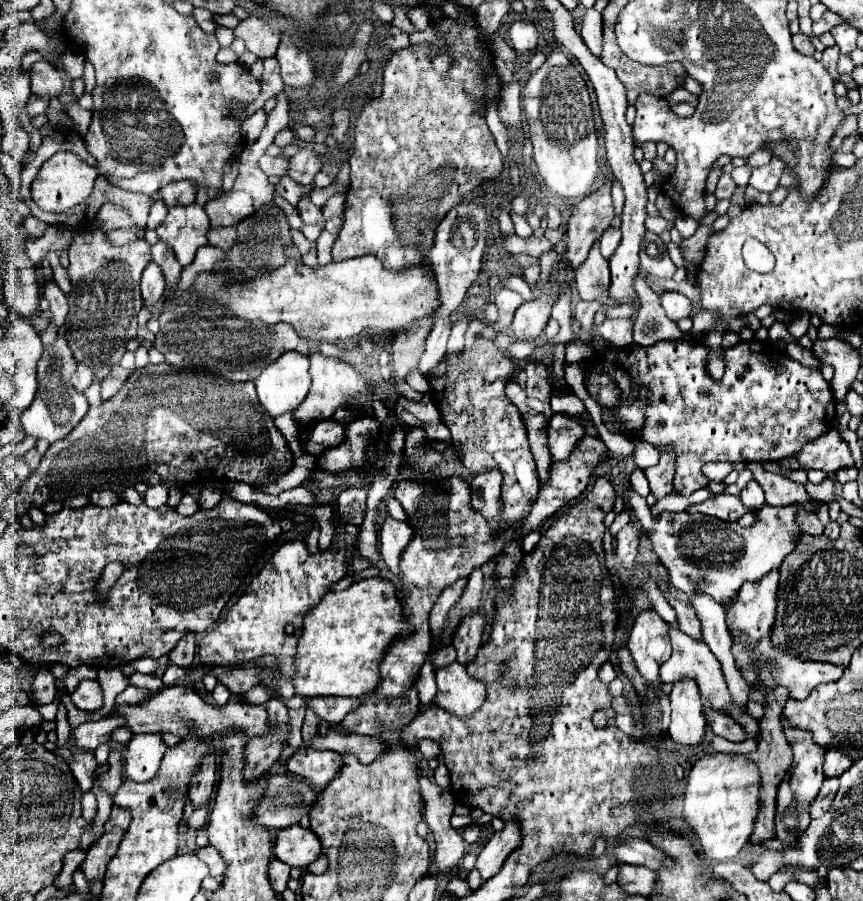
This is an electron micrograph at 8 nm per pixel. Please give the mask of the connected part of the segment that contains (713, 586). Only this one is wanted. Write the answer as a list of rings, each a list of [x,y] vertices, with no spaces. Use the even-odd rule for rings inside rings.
[[[632,487],[626,489],[624,501],[628,511],[644,529],[652,543],[654,553],[668,571],[670,585],[686,595],[706,593],[720,605],[736,597],[738,589],[746,581],[760,581],[772,569],[778,569],[782,559],[794,549],[800,535],[794,525],[794,507],[764,505],[756,513],[752,527],[740,527],[738,523],[720,521],[716,517],[704,517],[700,513],[660,513],[654,515],[652,507]]]

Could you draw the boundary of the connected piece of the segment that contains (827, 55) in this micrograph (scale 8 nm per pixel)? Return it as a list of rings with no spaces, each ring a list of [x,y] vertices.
[[[834,45],[834,47],[826,47],[822,55],[824,55],[824,57],[822,57],[822,63],[826,65],[828,73],[830,73],[834,79],[838,79],[840,73],[838,73],[838,69],[836,69],[836,63],[838,63],[838,55],[840,55],[840,51],[836,49],[836,45]]]

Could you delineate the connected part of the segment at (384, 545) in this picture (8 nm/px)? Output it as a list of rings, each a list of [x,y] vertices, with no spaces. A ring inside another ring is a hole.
[[[386,517],[380,523],[380,555],[386,565],[396,573],[396,561],[400,559],[400,549],[412,539],[412,527],[406,521]]]

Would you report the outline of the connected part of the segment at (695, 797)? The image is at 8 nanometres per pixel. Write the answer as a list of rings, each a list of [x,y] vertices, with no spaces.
[[[714,753],[700,757],[690,775],[684,793],[682,817],[692,837],[698,839],[700,851],[708,861],[736,857],[752,835],[752,821],[758,809],[760,775],[744,755]]]

